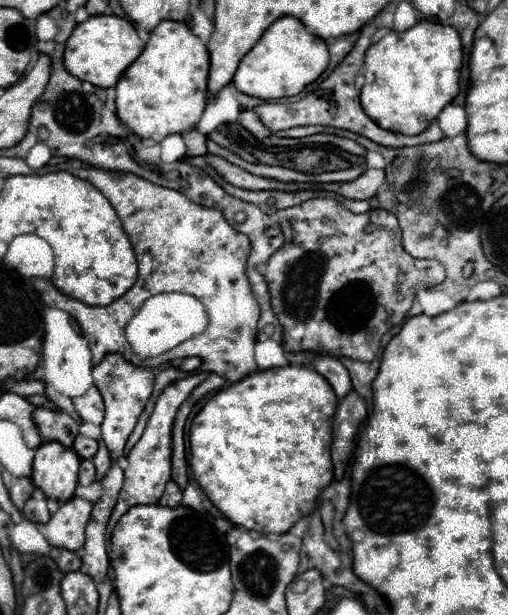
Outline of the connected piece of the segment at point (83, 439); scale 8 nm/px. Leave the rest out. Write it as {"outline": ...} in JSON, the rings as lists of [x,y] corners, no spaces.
{"outline":[[[77,436],[75,438],[75,444],[73,444],[73,450],[81,456],[81,458],[93,458],[95,452],[97,452],[97,440],[93,438],[87,438],[87,436]]]}

